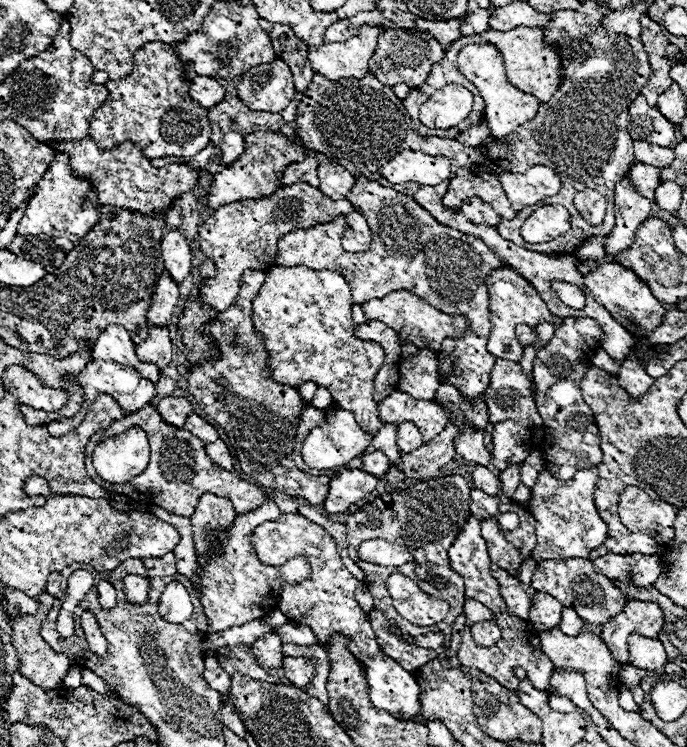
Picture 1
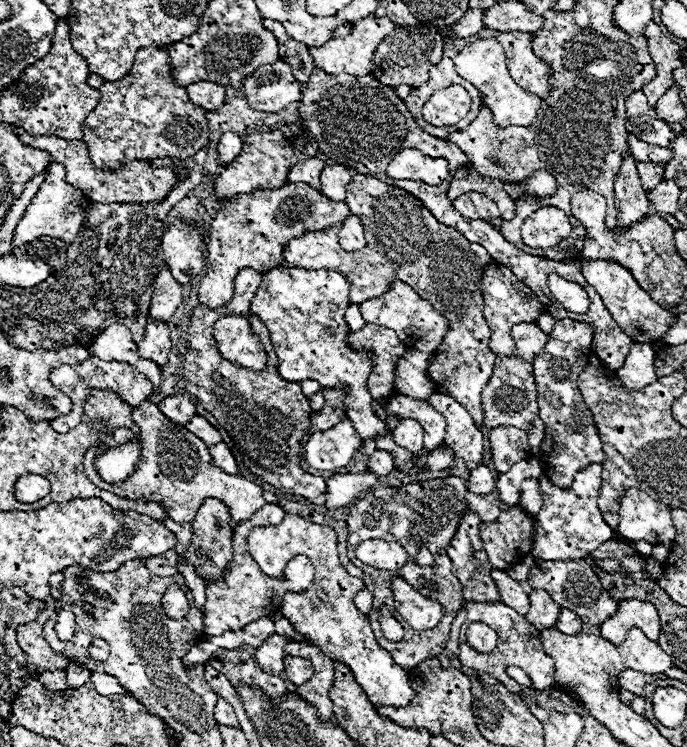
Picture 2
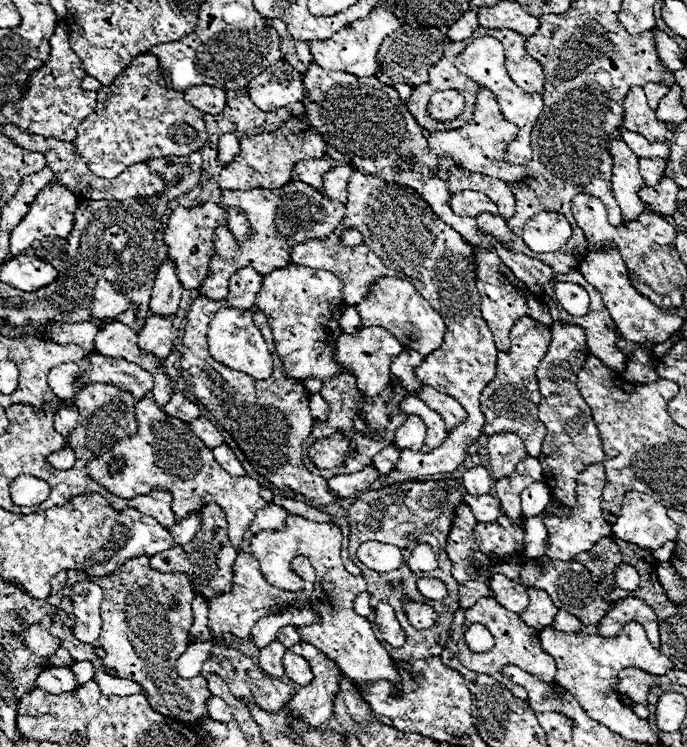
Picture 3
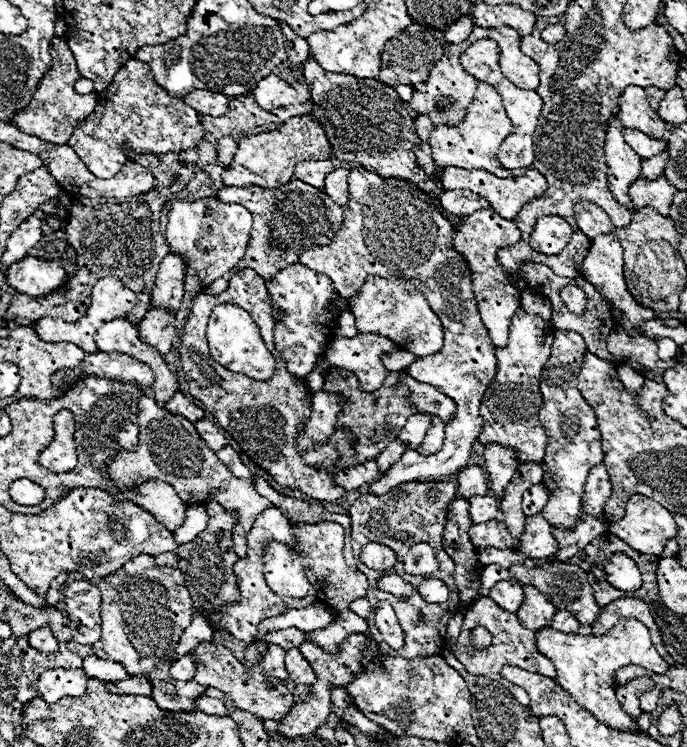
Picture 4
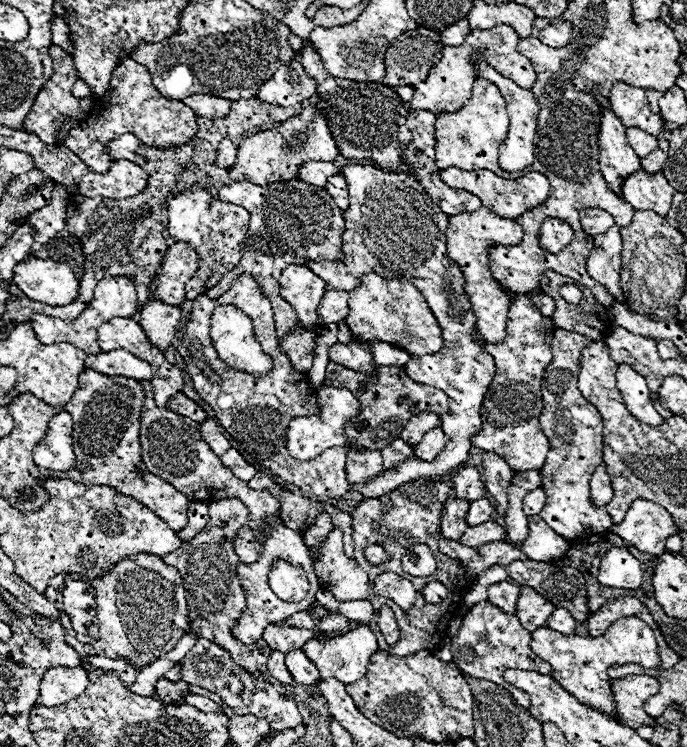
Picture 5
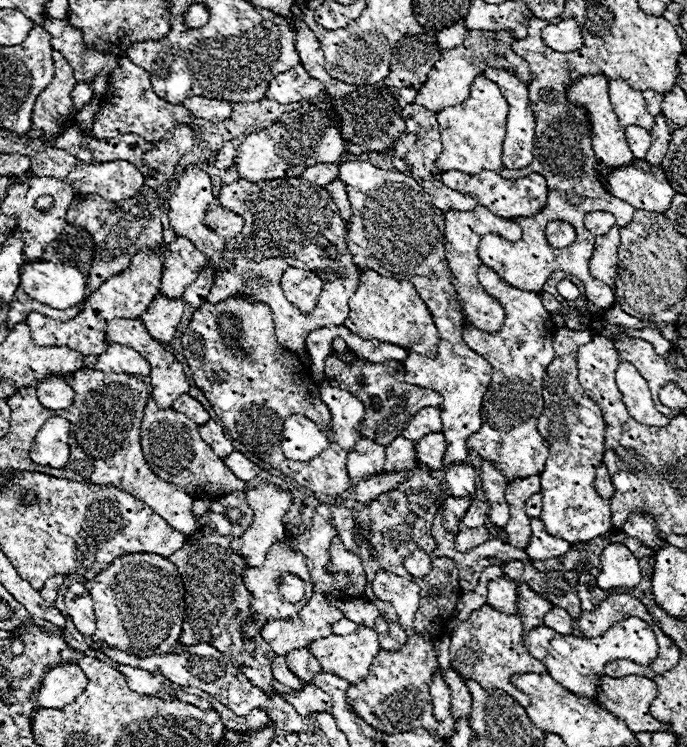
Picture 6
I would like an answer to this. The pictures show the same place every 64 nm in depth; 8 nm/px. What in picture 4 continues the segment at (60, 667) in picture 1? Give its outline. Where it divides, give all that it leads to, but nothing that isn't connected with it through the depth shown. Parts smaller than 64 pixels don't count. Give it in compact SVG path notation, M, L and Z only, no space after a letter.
M48 626L32 630L28 640L30 640L30 646L38 652L56 652L58 650L58 640L54 638L54 634Z

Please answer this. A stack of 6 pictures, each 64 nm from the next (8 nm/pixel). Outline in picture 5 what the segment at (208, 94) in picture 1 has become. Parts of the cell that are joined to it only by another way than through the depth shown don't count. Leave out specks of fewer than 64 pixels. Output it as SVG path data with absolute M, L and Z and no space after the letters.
M194 94L194 96L188 96L184 100L184 104L190 106L196 112L196 116L204 116L204 118L210 118L210 120L222 118L230 112L230 100L222 100L218 96Z

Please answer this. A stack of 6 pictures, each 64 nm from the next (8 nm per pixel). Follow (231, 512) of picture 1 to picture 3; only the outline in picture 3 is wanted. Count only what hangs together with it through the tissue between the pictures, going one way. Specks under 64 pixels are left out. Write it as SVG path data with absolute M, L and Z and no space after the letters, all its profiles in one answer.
M210 502L200 510L202 528L196 532L190 544L186 546L174 546L170 551L155 554L150 558L150 566L158 572L184 572L190 580L190 584L204 594L204 598L210 598L218 592L228 592L232 588L232 564L236 560L236 550L228 536L228 522L224 510Z

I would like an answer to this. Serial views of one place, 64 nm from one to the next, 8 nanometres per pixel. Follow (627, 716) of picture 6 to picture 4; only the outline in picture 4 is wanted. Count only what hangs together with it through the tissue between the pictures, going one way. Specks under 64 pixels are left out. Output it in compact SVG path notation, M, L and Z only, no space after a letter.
M636 678L632 680L630 684L626 686L616 686L616 698L618 702L622 704L622 708L638 720L640 716L640 702L638 702L638 692L644 692L644 690L652 690L654 688L654 682L648 680L648 678Z

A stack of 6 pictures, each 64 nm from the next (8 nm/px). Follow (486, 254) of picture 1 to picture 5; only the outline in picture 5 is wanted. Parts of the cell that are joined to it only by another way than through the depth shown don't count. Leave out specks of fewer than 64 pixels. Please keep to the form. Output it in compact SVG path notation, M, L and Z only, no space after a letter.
M362 164L344 166L342 172L350 194L350 206L344 212L346 228L342 232L344 260L308 260L306 266L322 276L332 288L344 288L346 292L352 292L358 286L360 276L366 272L410 280L410 284L414 284L430 304L430 310L438 318L444 338L440 352L428 356L411 355L404 370L414 382L440 388L450 398L450 412L442 418L446 448L438 454L438 460L432 462L412 454L400 462L398 468L384 470L380 476L360 486L360 494L364 498L378 498L416 478L452 474L468 460L472 448L470 440L482 430L482 398L496 374L496 366L492 356L486 354L478 342L480 334L476 316L472 312L470 298L464 292L464 274L446 252L448 216L440 212L436 204L430 204L430 196L412 176L384 172L380 168Z

